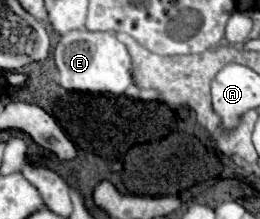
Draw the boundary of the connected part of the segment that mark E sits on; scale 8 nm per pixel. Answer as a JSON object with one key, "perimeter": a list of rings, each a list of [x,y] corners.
{"perimeter":[[[78,29],[62,35],[58,45],[54,47],[54,63],[58,69],[58,85],[68,91],[122,95],[128,85],[132,85],[130,55],[112,33],[92,33],[86,29]]]}

